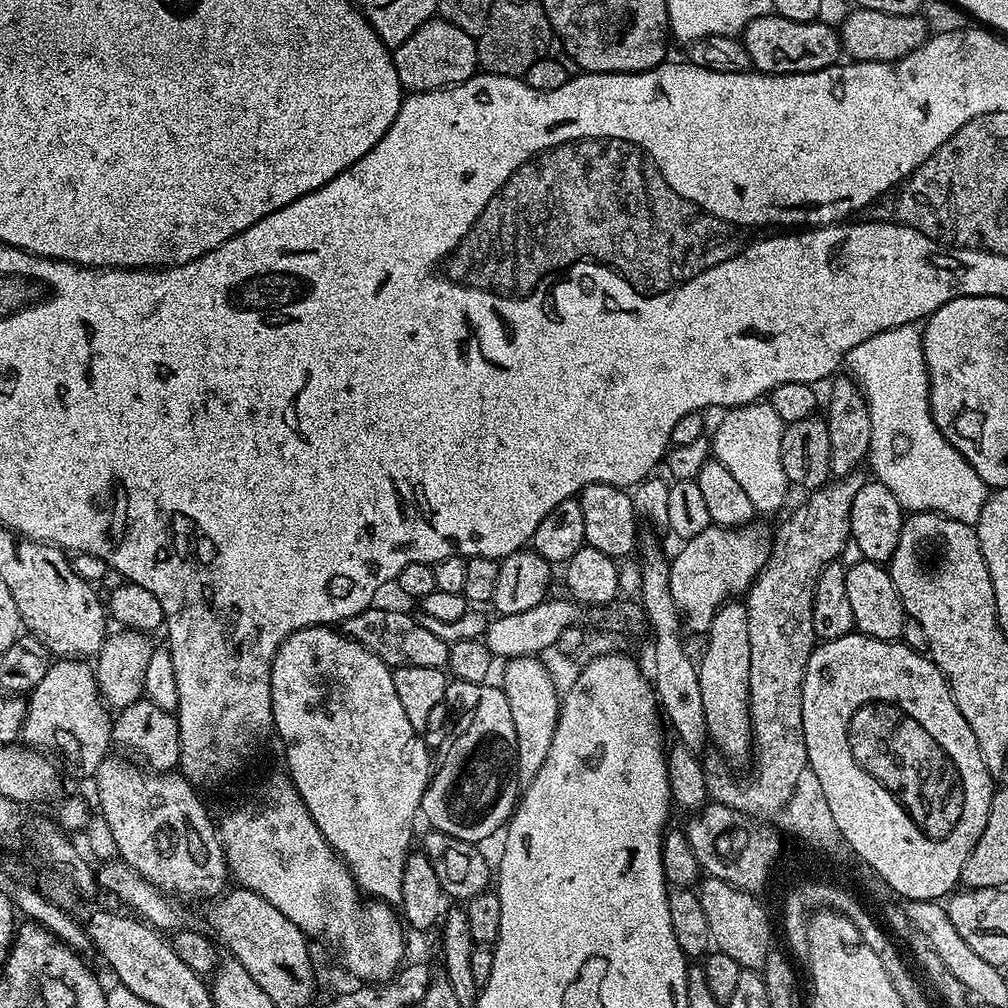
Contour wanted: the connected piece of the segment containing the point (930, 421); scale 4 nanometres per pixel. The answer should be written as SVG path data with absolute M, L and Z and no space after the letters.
M903 324L894 330L886 330L882 334L874 334L874 338L866 338L866 342L858 342L854 350L850 350L846 357L846 368L850 373L851 379L860 390L861 396L864 397L864 404L870 414L870 446L868 447L867 467L872 467L875 483L886 486L894 498L898 498L901 508L905 513L914 512L937 512L943 516L954 518L963 524L976 525L978 518L982 514L982 506L986 506L990 489L984 484L982 478L978 476L978 471L946 440L939 432L938 426L935 425L934 418L931 416L930 398L928 397L928 371L926 370L926 358L924 357L924 338L921 329L916 324Z

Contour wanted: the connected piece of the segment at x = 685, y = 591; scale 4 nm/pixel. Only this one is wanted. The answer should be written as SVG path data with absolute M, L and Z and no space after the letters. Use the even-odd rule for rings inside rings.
M759 522L741 529L709 526L697 536L687 537L669 566L670 595L683 623L700 634L707 633L721 604L747 593L767 562L773 543L773 533L768 533L767 526Z

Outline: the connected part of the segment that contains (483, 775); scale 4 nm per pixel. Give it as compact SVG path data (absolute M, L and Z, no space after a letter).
M453 679L450 688L453 693L472 692L468 696L472 705L460 720L460 733L449 742L440 765L431 773L420 812L433 829L481 842L507 825L518 803L514 718L510 718L510 702L506 702L503 687Z

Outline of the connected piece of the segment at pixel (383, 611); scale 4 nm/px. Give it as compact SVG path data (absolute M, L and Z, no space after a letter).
M373 606L343 621L342 631L351 640L356 640L362 646L366 646L366 650L378 654L378 658L382 658L382 662L386 662L389 668L393 670L405 668L406 666L444 668L448 663L449 644L442 642L442 638L436 637L431 630L426 630L426 626L422 626L422 622L415 615L411 616L408 612L395 612L392 608Z

